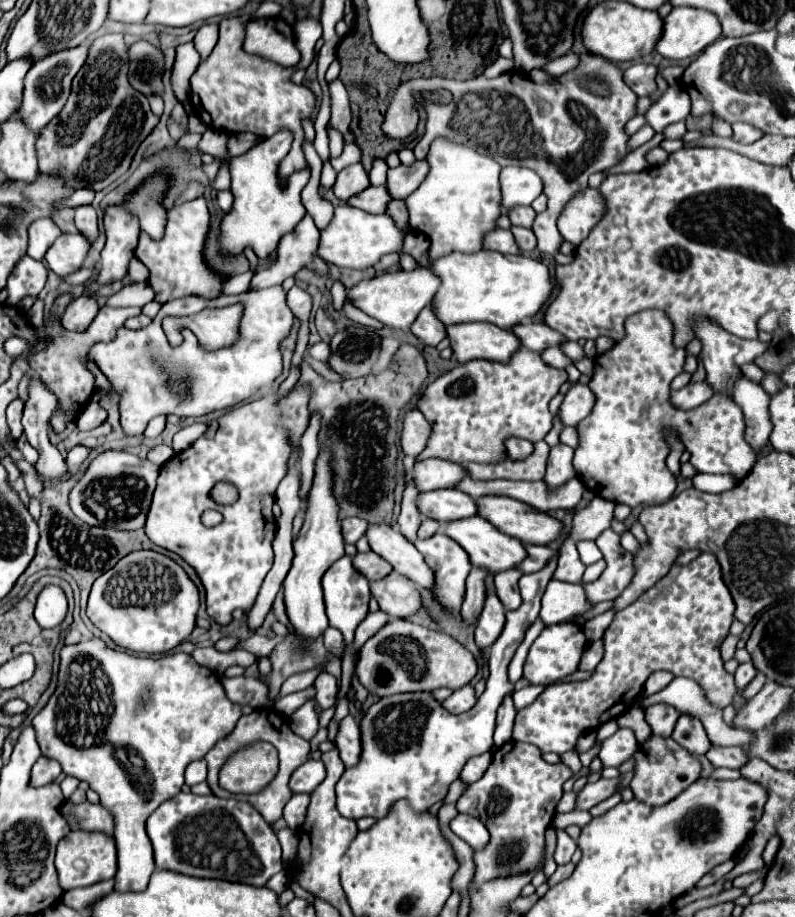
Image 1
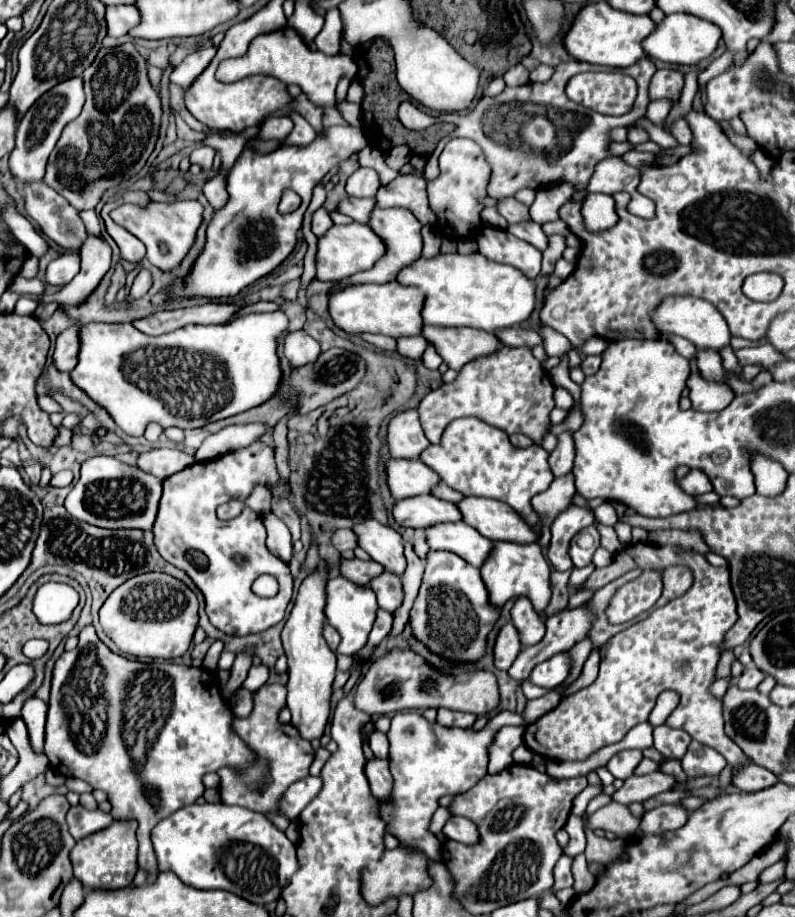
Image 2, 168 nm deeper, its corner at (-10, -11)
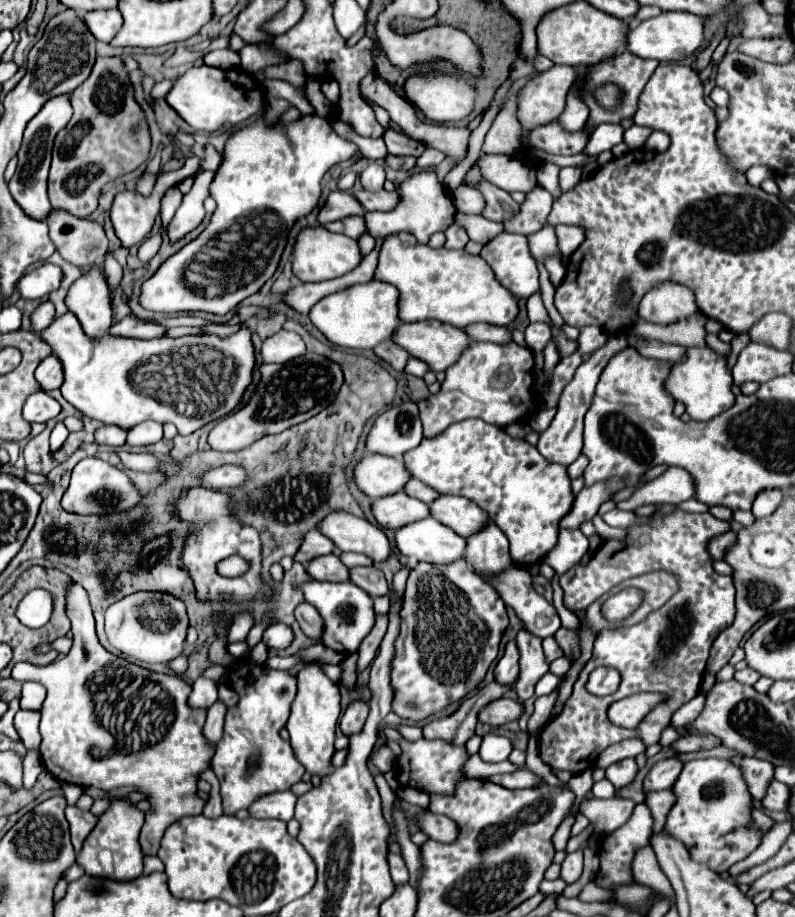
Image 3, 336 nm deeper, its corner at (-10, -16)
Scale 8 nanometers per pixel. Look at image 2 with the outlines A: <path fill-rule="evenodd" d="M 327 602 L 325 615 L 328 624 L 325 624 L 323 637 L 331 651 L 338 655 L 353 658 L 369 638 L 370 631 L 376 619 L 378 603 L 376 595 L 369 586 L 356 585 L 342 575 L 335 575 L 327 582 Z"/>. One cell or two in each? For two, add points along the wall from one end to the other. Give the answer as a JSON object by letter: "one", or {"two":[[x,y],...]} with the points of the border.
{"A":{"two":[[328,624],[336,630],[340,637],[336,651]]}}

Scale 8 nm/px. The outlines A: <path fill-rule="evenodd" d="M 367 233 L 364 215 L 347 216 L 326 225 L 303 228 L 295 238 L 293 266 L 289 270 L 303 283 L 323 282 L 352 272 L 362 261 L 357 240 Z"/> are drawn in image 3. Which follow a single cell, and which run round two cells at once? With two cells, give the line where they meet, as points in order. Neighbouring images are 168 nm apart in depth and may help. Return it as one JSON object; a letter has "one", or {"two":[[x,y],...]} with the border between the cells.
{"A":{"two":[[323,226],[340,233],[356,241]]}}

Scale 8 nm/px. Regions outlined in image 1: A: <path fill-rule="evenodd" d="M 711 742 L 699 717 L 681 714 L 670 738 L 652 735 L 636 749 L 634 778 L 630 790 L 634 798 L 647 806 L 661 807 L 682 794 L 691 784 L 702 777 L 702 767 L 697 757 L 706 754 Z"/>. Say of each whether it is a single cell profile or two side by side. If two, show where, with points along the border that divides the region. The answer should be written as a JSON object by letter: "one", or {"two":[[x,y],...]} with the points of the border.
{"A":{"two":[[670,738],[672,737],[681,746],[697,756]]}}

